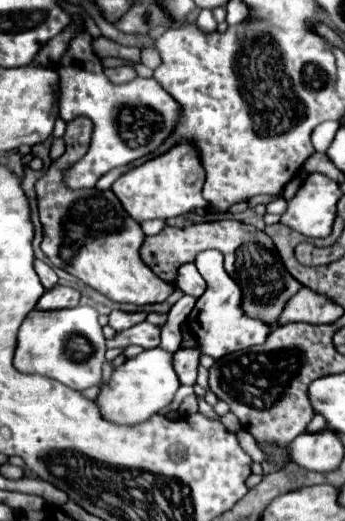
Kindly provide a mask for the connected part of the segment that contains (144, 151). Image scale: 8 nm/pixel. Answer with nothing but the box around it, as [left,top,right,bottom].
[57,32,180,190]

